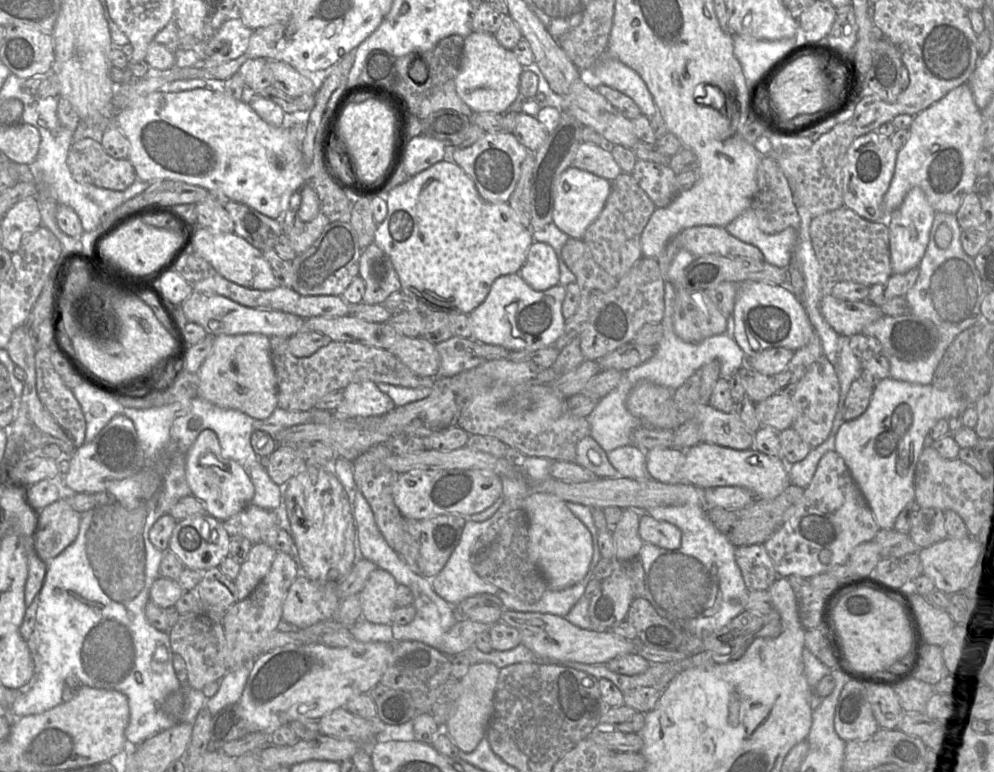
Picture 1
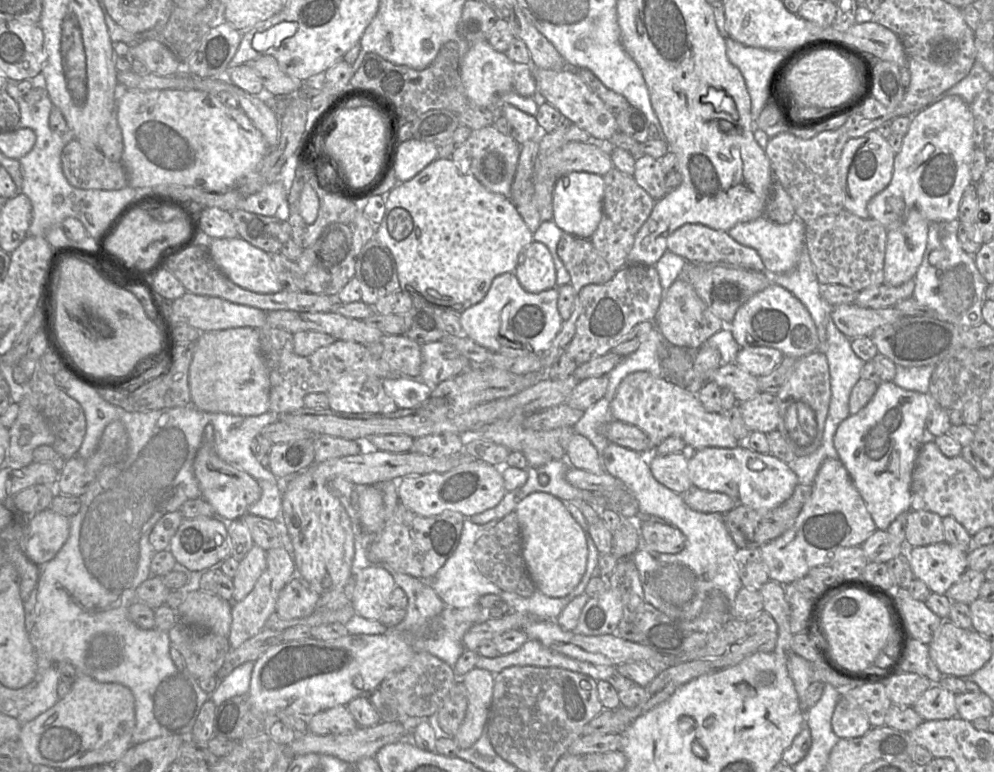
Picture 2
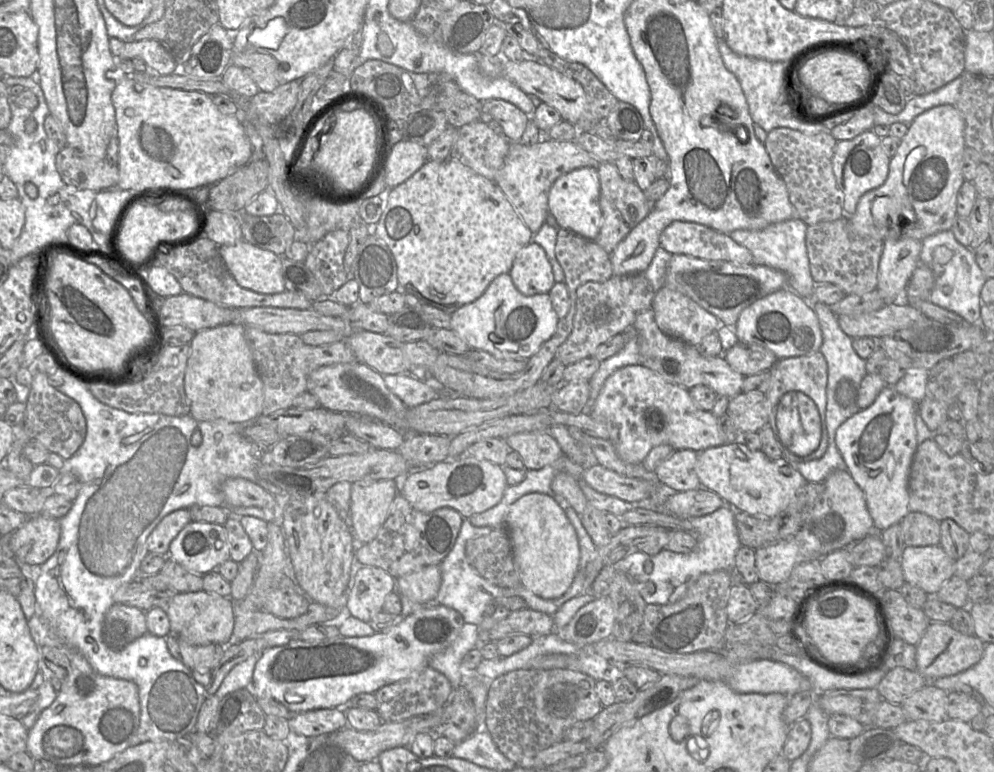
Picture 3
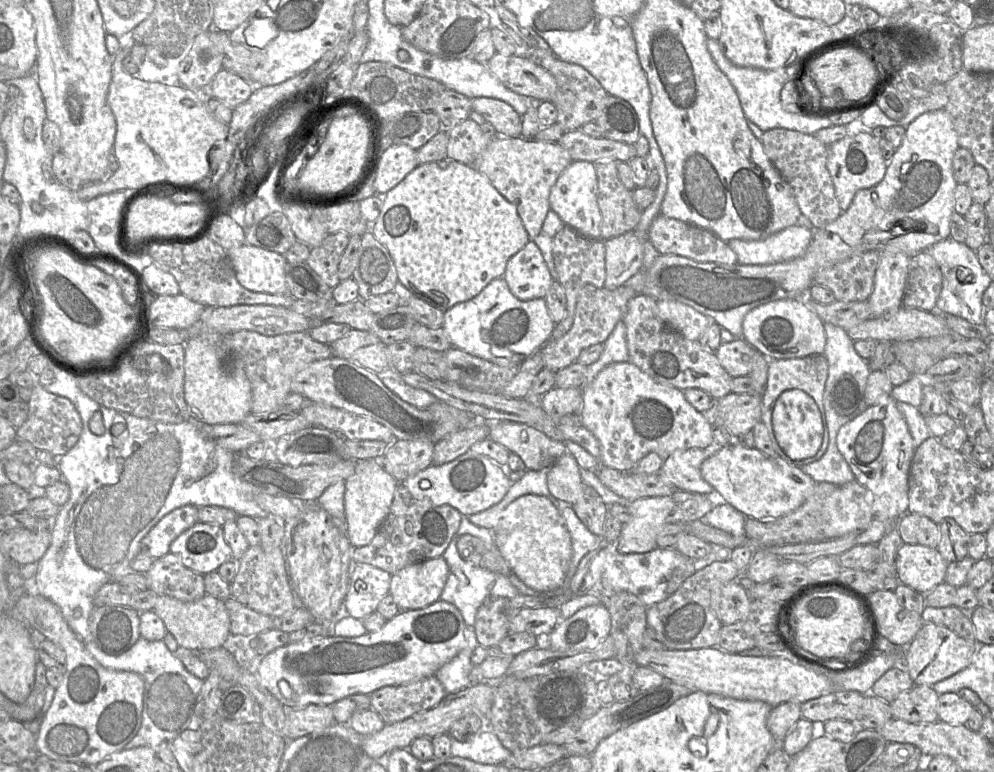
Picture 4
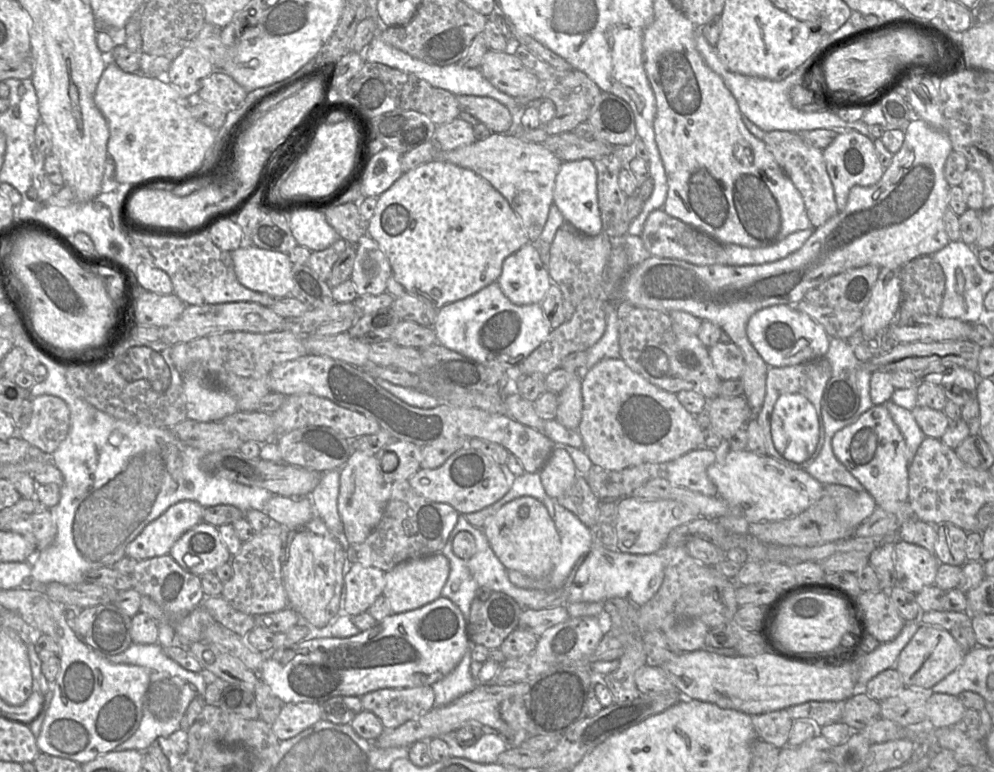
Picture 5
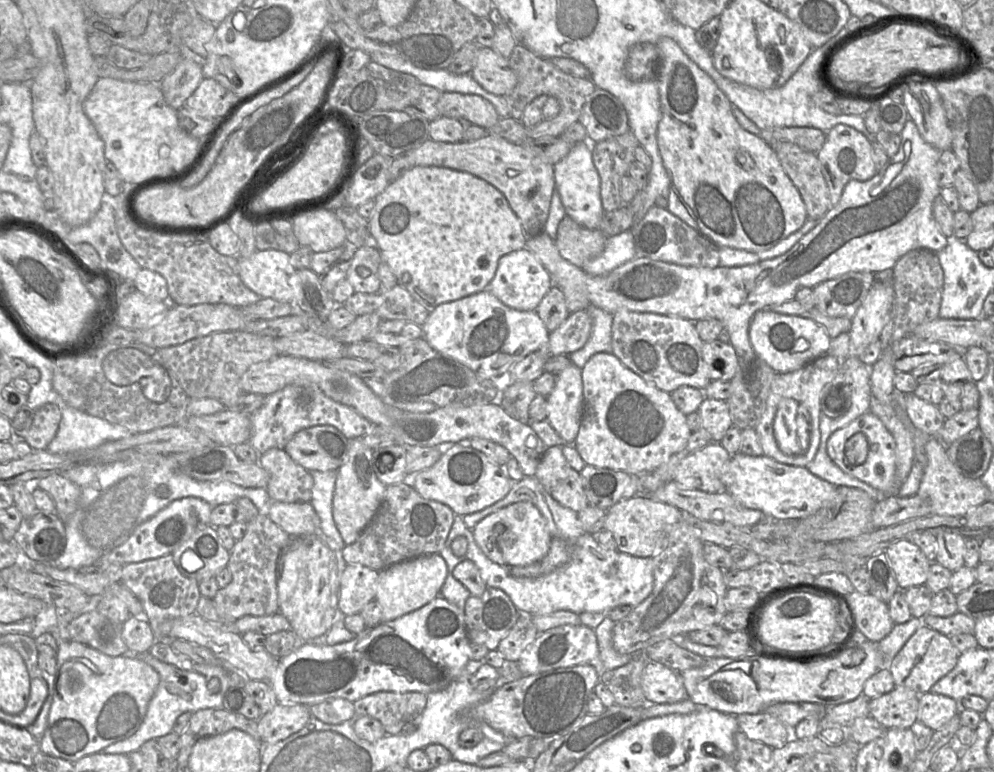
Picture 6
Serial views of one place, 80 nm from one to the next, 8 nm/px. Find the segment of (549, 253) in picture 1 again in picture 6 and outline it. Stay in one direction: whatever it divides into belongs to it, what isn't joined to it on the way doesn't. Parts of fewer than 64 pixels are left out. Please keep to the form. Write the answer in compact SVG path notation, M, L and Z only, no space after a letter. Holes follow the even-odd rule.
M527 248L502 256L488 289L506 306L520 311L536 311L538 305L554 285L551 275Z

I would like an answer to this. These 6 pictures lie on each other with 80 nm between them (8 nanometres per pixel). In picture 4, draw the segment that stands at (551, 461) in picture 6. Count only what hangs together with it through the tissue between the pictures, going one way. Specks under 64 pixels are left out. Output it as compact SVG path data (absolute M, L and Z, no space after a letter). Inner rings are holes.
M568 452L554 462L547 472L547 486L558 500L572 506L582 494L580 467Z

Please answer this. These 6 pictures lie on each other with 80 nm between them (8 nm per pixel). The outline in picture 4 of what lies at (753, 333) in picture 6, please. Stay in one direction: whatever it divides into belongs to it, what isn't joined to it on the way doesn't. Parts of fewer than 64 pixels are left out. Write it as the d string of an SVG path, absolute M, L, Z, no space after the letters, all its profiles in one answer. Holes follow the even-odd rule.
M800 298L774 300L753 308L745 315L742 328L742 339L768 360L823 354L826 346L824 322Z

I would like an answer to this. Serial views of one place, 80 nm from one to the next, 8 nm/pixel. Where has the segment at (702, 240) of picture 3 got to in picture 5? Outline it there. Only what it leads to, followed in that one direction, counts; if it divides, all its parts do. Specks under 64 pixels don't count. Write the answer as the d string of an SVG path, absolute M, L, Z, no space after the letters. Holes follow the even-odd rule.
M663 208L654 210L648 215L640 237L651 256L683 260L695 265L728 263L728 255L723 243L668 215Z

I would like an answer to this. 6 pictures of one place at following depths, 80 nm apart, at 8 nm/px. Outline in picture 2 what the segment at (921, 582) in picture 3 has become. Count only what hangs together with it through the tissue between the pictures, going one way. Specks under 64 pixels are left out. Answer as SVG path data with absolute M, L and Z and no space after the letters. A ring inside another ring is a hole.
M947 542L906 549L906 554L915 579L923 581L932 593L945 594L968 569L967 552Z

